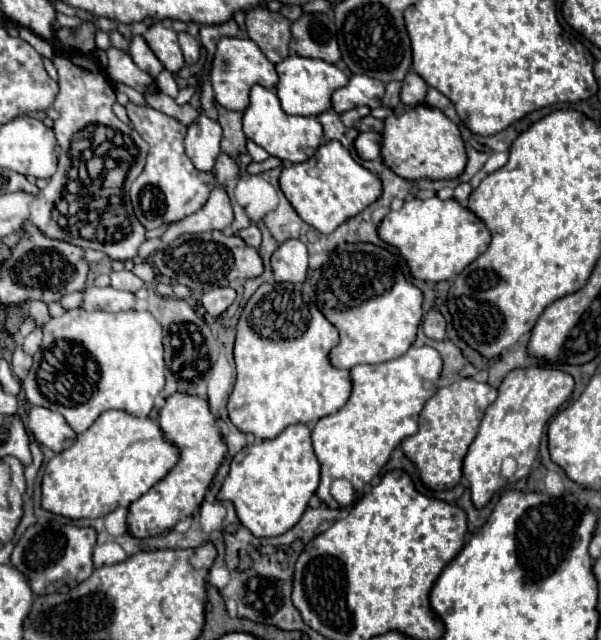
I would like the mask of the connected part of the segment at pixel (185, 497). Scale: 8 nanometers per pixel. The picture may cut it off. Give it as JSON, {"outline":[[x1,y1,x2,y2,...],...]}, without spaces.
{"outline":[[188,393,170,395,166,399,166,405,160,409,158,423,166,437,180,447,180,461,162,481,158,481,148,493,144,493,138,501,130,505,128,529,138,539,160,535,168,529,174,529,178,521,194,515,200,509,204,493,226,455,226,443,216,425,218,419,210,411,208,399,204,397]]}

